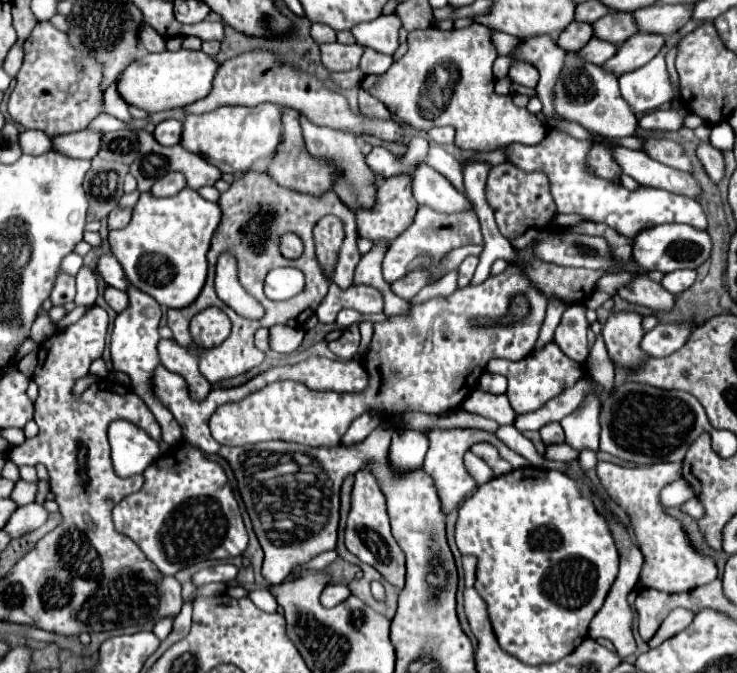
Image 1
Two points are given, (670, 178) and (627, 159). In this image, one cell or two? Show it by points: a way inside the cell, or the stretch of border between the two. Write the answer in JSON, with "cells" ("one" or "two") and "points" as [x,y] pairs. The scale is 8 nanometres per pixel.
{"cells":"one","points":[[673,173]]}

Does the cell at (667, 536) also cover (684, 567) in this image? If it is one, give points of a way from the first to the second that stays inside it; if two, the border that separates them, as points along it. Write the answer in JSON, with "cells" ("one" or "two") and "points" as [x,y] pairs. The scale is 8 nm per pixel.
{"cells":"one","points":[[669,569]]}

